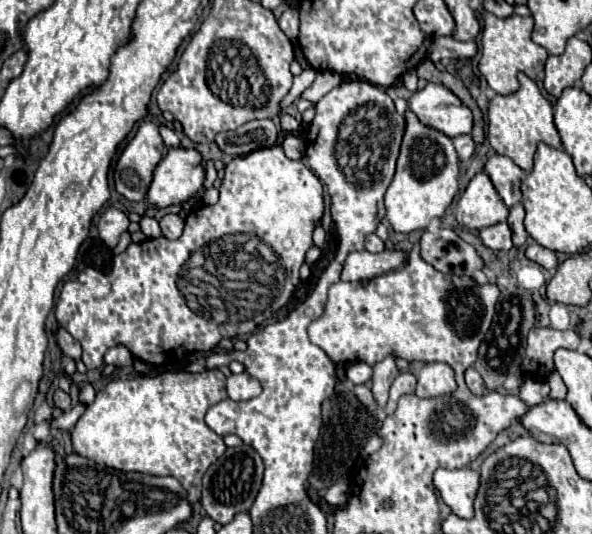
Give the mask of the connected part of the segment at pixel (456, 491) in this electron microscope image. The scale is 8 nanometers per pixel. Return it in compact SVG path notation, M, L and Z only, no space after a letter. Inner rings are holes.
M438 468L434 472L434 488L438 490L440 498L448 504L452 514L458 518L470 518L474 516L472 502L476 498L480 474L470 468L458 468L458 470L446 470Z

